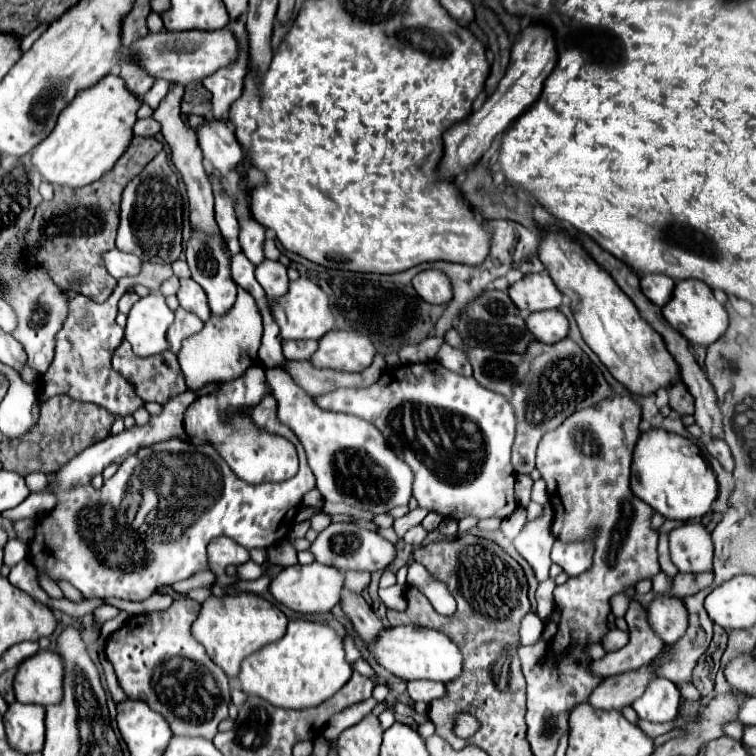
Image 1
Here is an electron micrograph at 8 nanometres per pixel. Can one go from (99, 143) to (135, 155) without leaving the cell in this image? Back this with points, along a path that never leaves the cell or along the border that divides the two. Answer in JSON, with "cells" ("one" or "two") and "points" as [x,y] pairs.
{"cells":"two","points":[[54,186],[67,186],[76,189],[89,186],[91,183],[98,181],[107,171],[113,170],[115,163],[126,151],[133,136]]}

